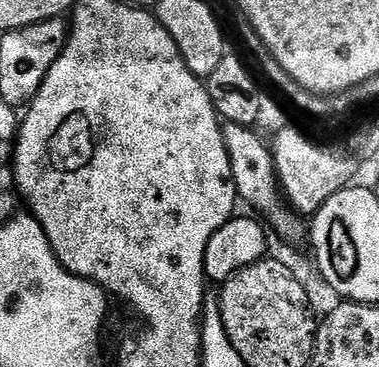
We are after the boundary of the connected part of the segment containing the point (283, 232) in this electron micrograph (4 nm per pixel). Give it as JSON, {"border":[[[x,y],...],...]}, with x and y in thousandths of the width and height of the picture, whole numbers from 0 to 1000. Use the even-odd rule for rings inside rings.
{"border":[[[609,332],[588,343],[594,414],[604,414],[604,458],[609,485],[620,493],[620,526],[639,548],[644,540],[668,569],[686,572],[686,578],[673,578],[689,586],[691,602],[702,608],[723,646],[728,638],[731,646],[749,649],[757,659],[789,659],[797,649],[802,657],[802,597],[784,575],[768,569],[757,542],[749,540],[712,395],[704,381],[697,384],[683,371],[678,354]]]}

